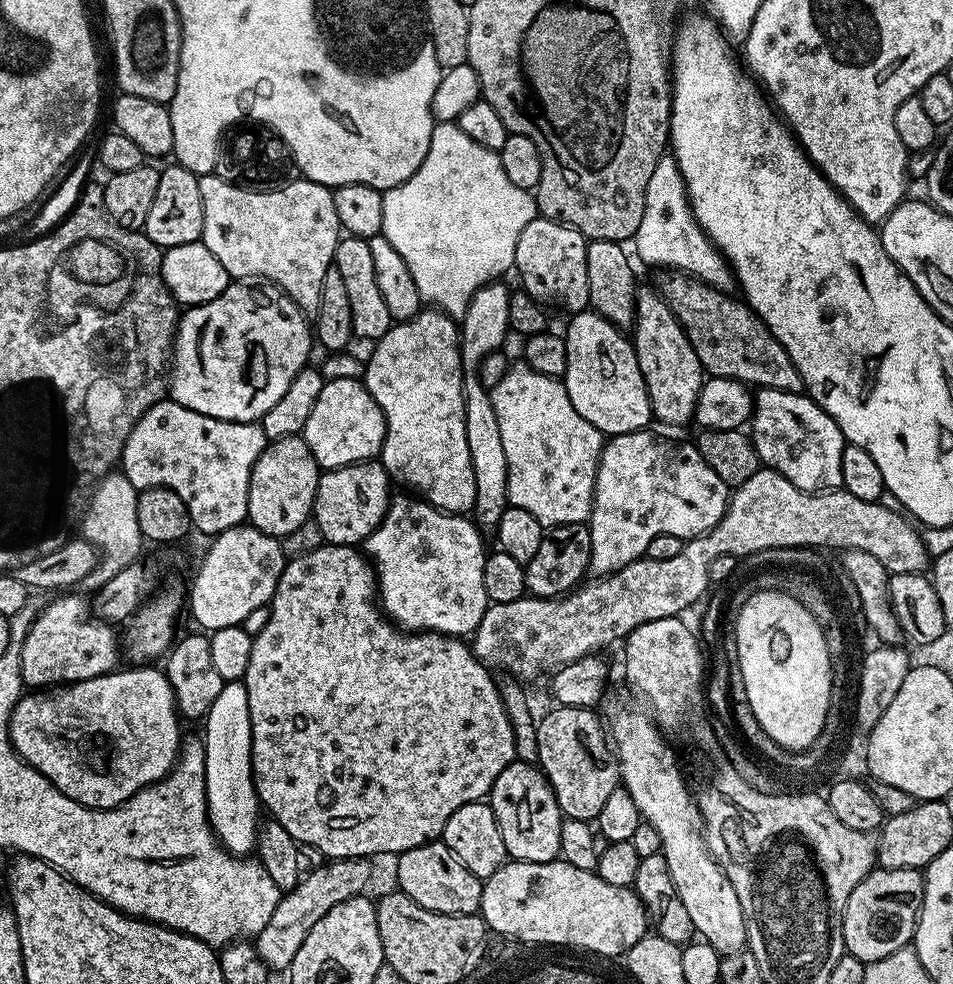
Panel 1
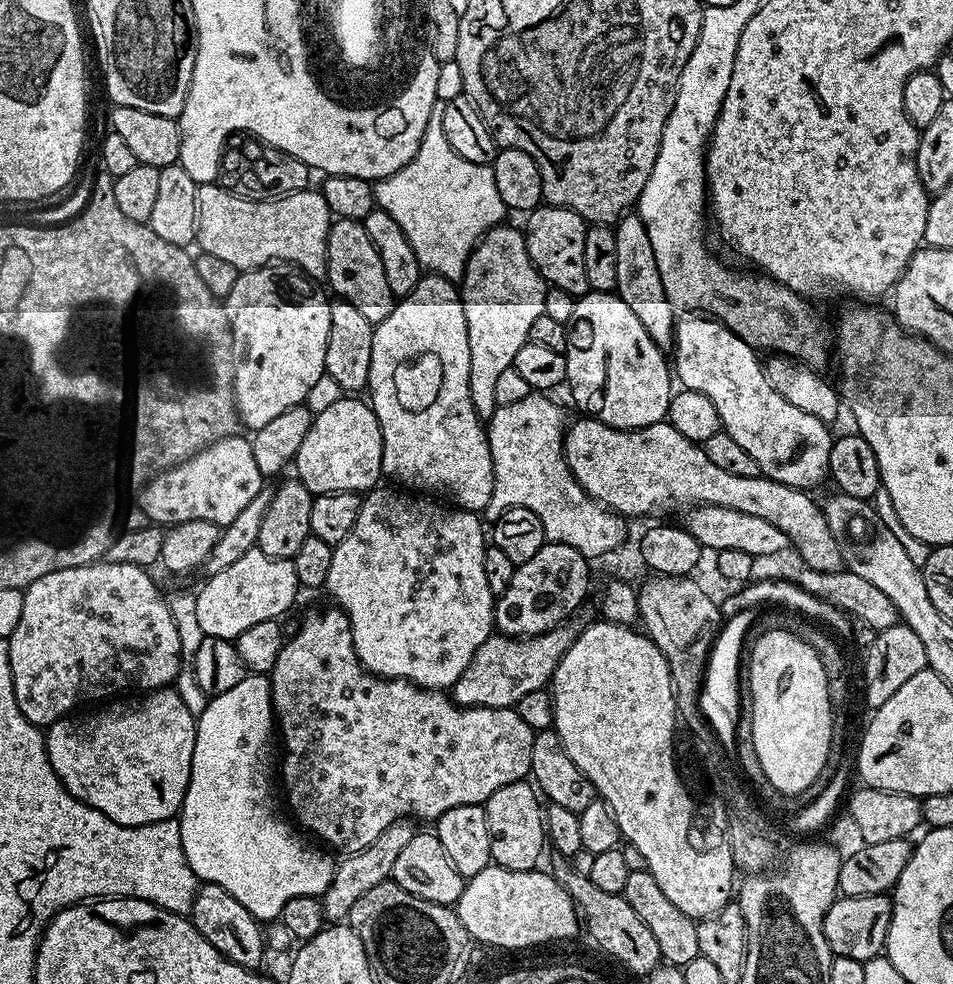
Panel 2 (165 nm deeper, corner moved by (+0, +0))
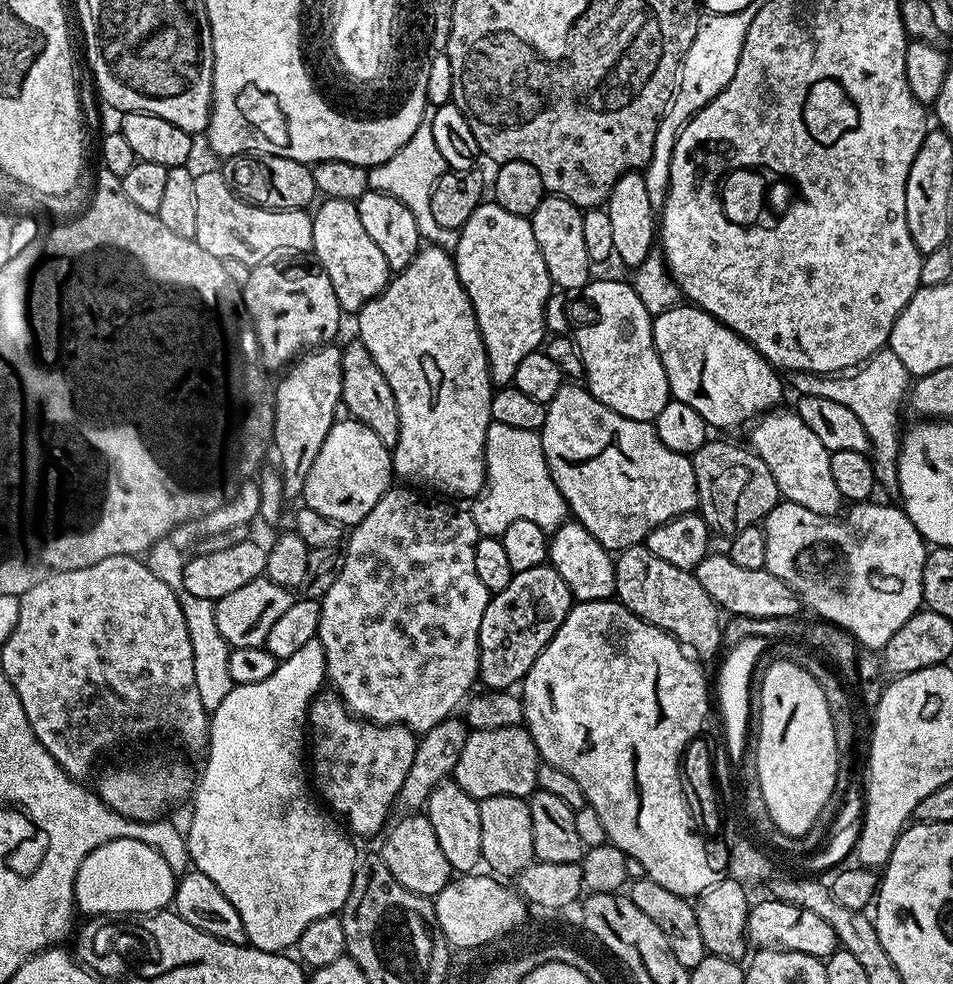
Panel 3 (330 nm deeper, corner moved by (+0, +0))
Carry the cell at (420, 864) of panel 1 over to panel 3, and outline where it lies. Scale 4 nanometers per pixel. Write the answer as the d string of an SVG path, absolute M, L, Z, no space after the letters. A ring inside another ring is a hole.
M408 814L403 818L405 820L397 828L387 829L383 837L384 845L378 849L378 855L386 862L390 874L394 874L394 878L398 878L398 882L402 882L406 890L434 898L453 879L452 867L450 862L446 862L446 854L442 854L442 846L438 846L434 826L430 826L427 815Z

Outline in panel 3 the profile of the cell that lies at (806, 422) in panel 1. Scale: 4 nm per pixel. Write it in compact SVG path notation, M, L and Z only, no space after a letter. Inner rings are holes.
M677 303L675 308L667 308L655 316L652 341L666 370L671 399L698 410L709 429L747 425L761 414L773 411L784 396L781 373L737 332L691 303Z

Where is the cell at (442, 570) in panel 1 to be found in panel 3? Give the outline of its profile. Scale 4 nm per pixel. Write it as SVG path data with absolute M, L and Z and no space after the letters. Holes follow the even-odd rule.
M408 486L396 487L389 487L388 492L382 494L382 498L378 498L374 510L370 510L370 514L366 514L366 518L362 518L362 522L355 524L347 533L346 545L348 544L348 548L343 549L342 574L338 574L334 586L330 586L330 590L326 590L324 599L320 601L318 639L322 642L326 654L327 679L336 695L343 700L344 705L348 707L353 716L362 720L370 720L373 724L404 724L413 732L423 734L434 726L438 726L438 722L447 720L449 716L453 715L465 703L469 693L473 691L473 689L471 690L472 683L474 685L477 683L480 674L478 634L482 626L482 614L486 614L490 594L486 590L486 586L482 586L478 573L474 571L474 546L479 542L481 535L474 526L471 511L448 498L429 498L423 491L413 490Z

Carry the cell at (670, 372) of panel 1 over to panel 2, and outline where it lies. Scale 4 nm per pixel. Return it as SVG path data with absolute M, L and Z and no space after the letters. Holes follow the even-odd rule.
M628 214L615 225L616 241L618 242L618 282L615 295L619 296L626 306L634 312L638 322L646 330L646 334L661 350L673 347L676 335L677 309L666 298L666 290L662 290L662 278L658 274L658 262L654 262L652 247L639 215Z

